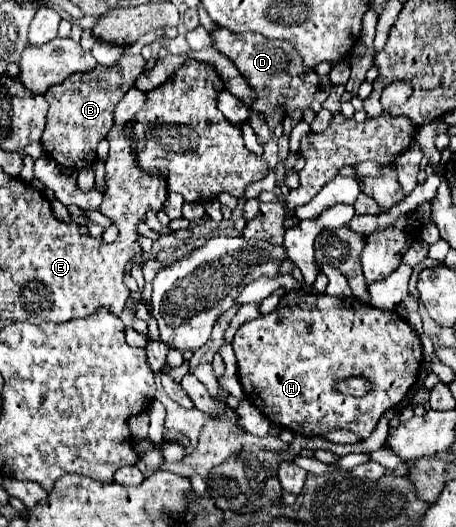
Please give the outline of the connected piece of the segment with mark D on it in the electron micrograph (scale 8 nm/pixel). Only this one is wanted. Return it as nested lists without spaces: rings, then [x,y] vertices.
[[[215,27],[211,37],[215,41],[215,49],[227,55],[237,65],[239,73],[247,79],[249,87],[257,91],[253,111],[261,111],[263,115],[277,109],[283,109],[285,113],[295,109],[311,109],[313,113],[321,111],[323,101],[329,97],[331,81],[329,77],[319,77],[313,69],[305,67],[291,43],[267,39],[259,33],[233,33],[223,27]]]

